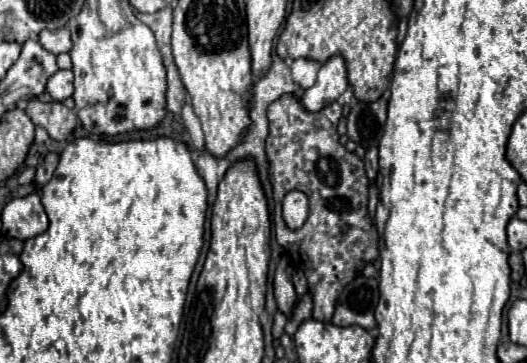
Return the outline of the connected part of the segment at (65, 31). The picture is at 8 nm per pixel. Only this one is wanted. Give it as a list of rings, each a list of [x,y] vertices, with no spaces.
[[[61,28],[61,30],[43,30],[39,34],[39,42],[41,46],[51,52],[51,54],[61,54],[61,52],[69,52],[71,50],[71,34],[69,34],[69,28]]]

